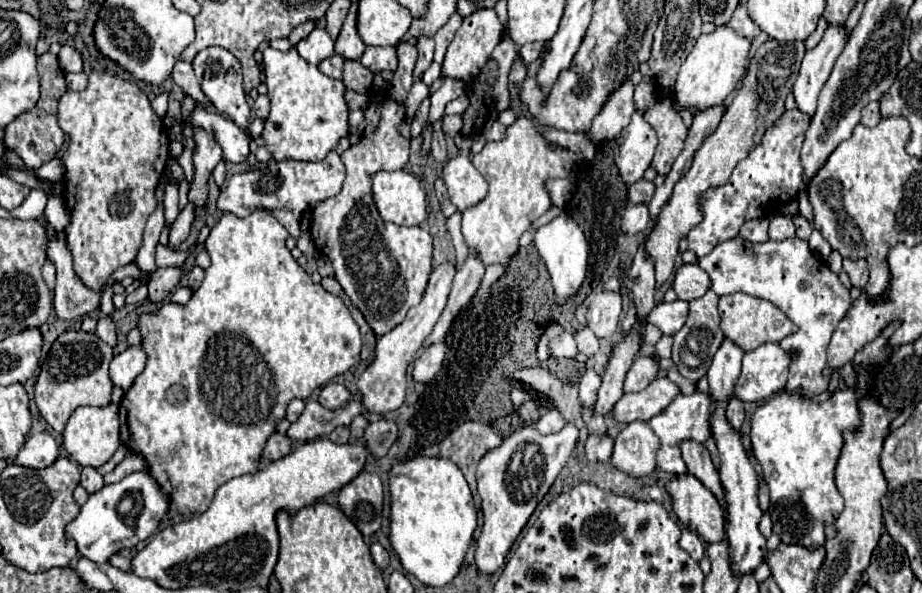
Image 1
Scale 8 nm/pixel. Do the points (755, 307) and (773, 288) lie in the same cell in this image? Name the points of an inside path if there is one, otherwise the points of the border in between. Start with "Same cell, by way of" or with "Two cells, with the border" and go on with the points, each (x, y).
Two cells, with the border (720, 297), (742, 292), (772, 302), (798, 328), (795, 334), (783, 338), (780, 343)

